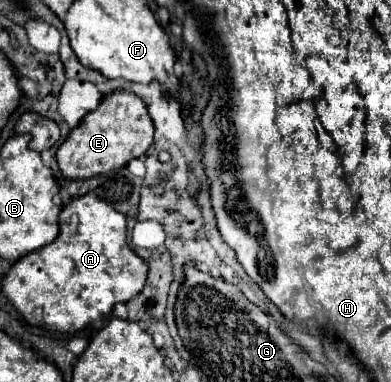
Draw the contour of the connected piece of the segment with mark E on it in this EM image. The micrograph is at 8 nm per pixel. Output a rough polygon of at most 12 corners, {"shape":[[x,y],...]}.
{"shape":[[118,90],[56,152],[68,180],[126,166],[148,152],[154,124]]}

